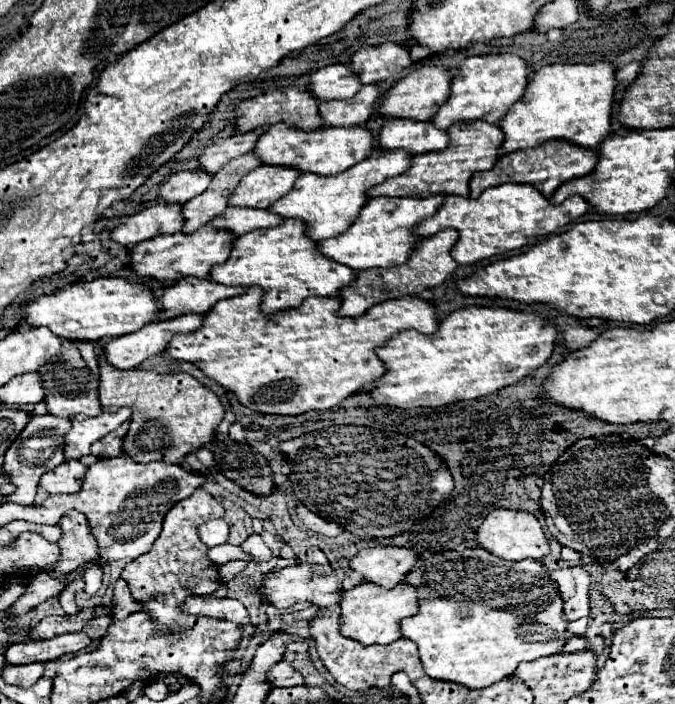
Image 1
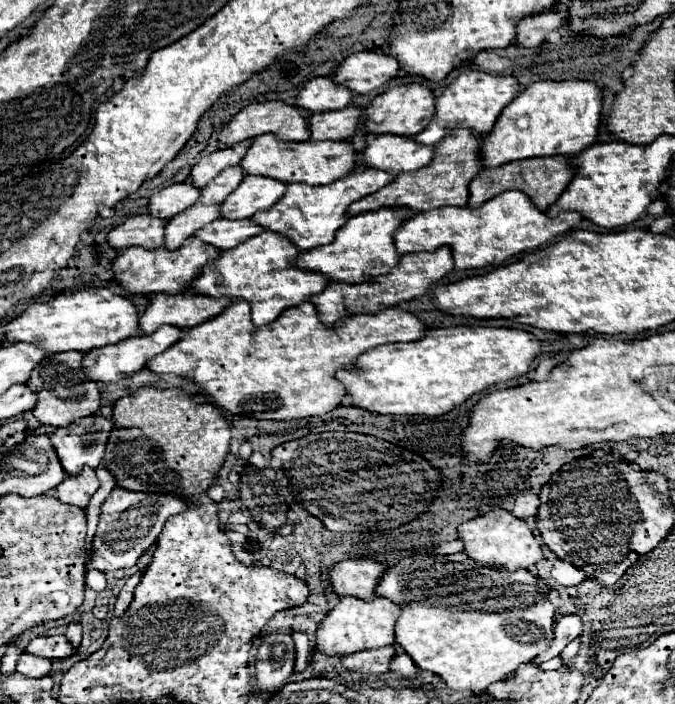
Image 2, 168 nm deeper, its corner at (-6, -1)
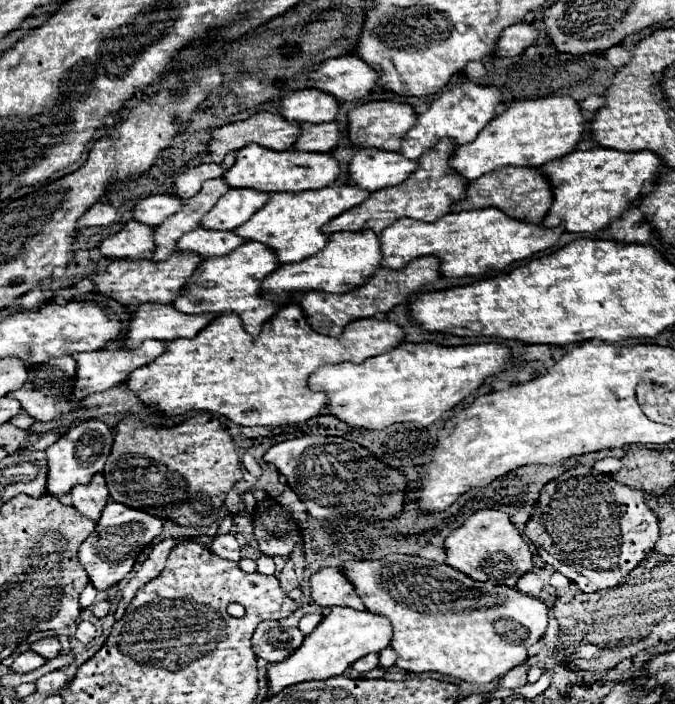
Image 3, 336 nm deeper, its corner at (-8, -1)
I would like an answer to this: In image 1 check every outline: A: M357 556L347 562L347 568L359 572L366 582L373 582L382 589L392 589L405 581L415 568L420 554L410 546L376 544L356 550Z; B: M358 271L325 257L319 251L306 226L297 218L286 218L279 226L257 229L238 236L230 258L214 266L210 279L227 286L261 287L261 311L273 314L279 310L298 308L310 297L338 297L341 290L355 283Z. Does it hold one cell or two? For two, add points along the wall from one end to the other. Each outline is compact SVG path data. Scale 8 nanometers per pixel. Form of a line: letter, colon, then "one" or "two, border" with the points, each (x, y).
A: one
B: one

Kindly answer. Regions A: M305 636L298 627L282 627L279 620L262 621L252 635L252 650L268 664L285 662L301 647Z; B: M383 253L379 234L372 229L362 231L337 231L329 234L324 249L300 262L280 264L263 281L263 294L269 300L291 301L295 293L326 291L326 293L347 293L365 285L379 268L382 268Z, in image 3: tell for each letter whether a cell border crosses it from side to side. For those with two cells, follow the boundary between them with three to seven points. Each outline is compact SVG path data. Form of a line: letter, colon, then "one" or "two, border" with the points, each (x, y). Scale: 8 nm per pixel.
A: one
B: one

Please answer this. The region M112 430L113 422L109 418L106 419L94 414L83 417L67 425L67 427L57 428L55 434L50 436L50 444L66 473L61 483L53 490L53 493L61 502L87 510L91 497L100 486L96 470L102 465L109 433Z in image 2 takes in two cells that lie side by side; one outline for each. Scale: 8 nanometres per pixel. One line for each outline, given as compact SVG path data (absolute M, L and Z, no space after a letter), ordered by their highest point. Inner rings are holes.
M92 415L57 428L50 436L59 462L66 475L76 477L86 466L97 470L102 465L113 422L109 418Z
M86 466L76 477L66 475L53 490L55 496L66 505L87 510L91 497L99 489L100 482L96 470Z

